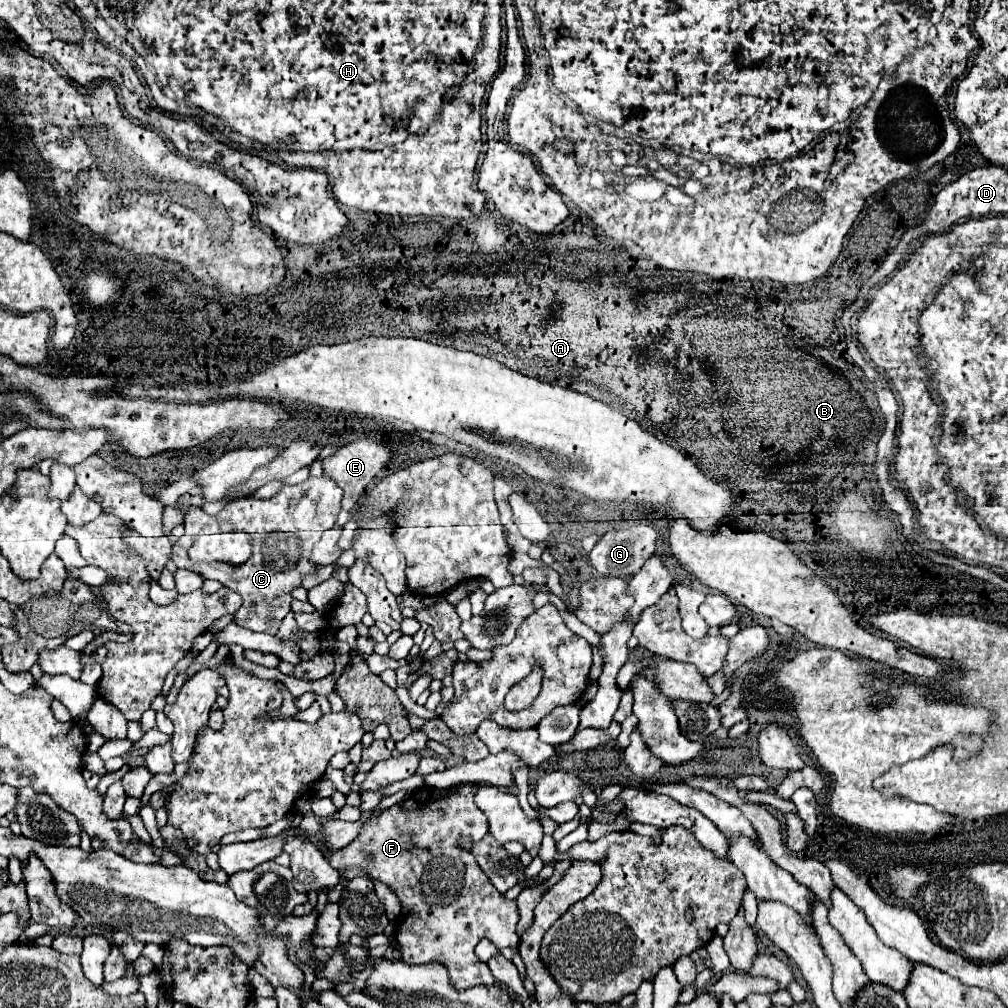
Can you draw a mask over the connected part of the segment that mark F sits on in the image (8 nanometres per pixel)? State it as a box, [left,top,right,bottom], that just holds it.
[329,784,519,990]

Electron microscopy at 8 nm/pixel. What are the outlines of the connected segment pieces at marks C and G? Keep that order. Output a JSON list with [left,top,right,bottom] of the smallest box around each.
[[173,476,343,636],[589,522,657,578]]

